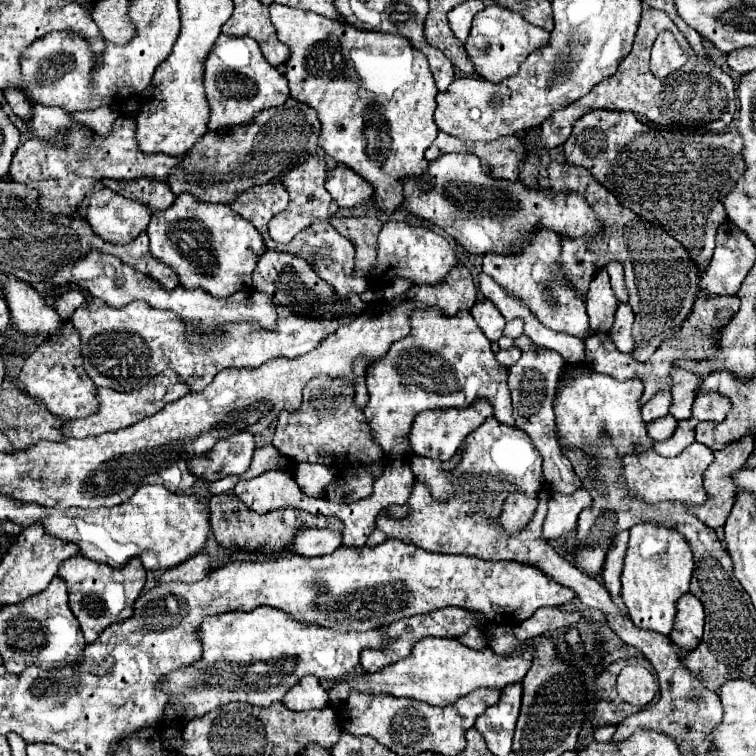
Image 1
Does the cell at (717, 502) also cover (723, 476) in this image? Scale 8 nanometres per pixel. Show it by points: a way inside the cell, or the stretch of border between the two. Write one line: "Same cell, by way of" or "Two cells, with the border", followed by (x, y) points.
Same cell, by way of (726, 489)

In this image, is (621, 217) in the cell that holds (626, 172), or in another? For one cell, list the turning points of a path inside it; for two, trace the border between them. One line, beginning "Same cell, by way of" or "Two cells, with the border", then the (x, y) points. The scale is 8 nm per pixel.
Two cells, with the border (573, 165), (589, 170), (593, 179), (596, 179), (596, 182), (604, 186), (608, 192), (611, 192), (622, 206), (629, 208), (638, 216), (650, 222)

